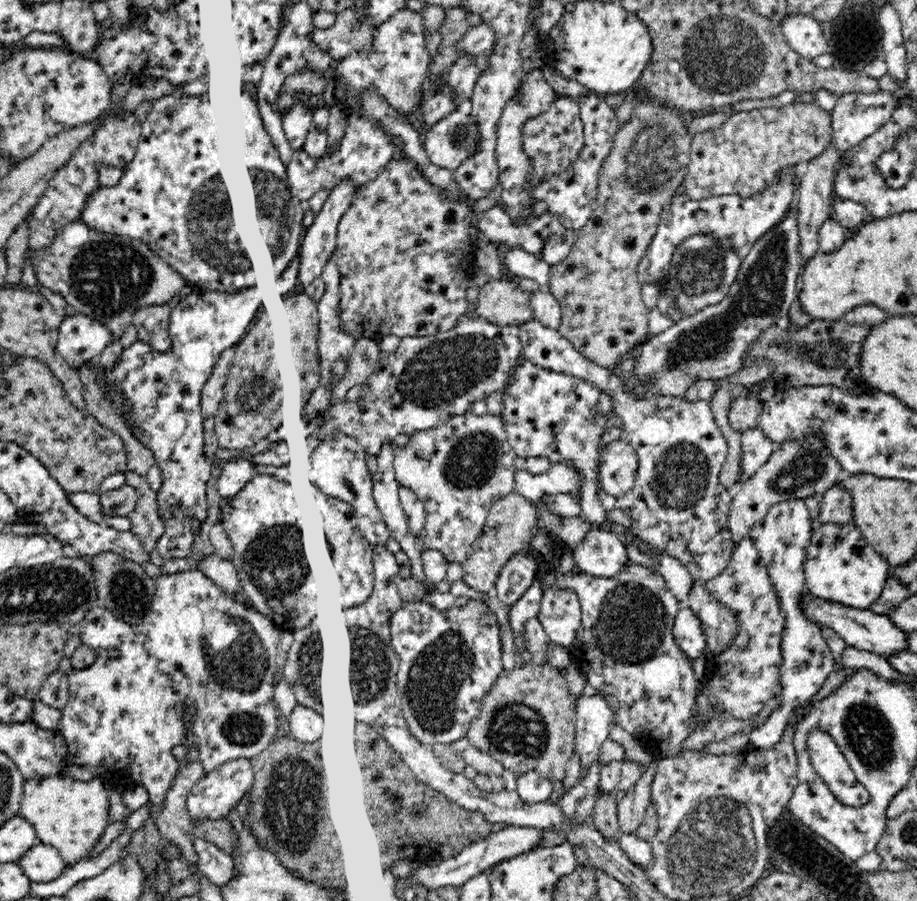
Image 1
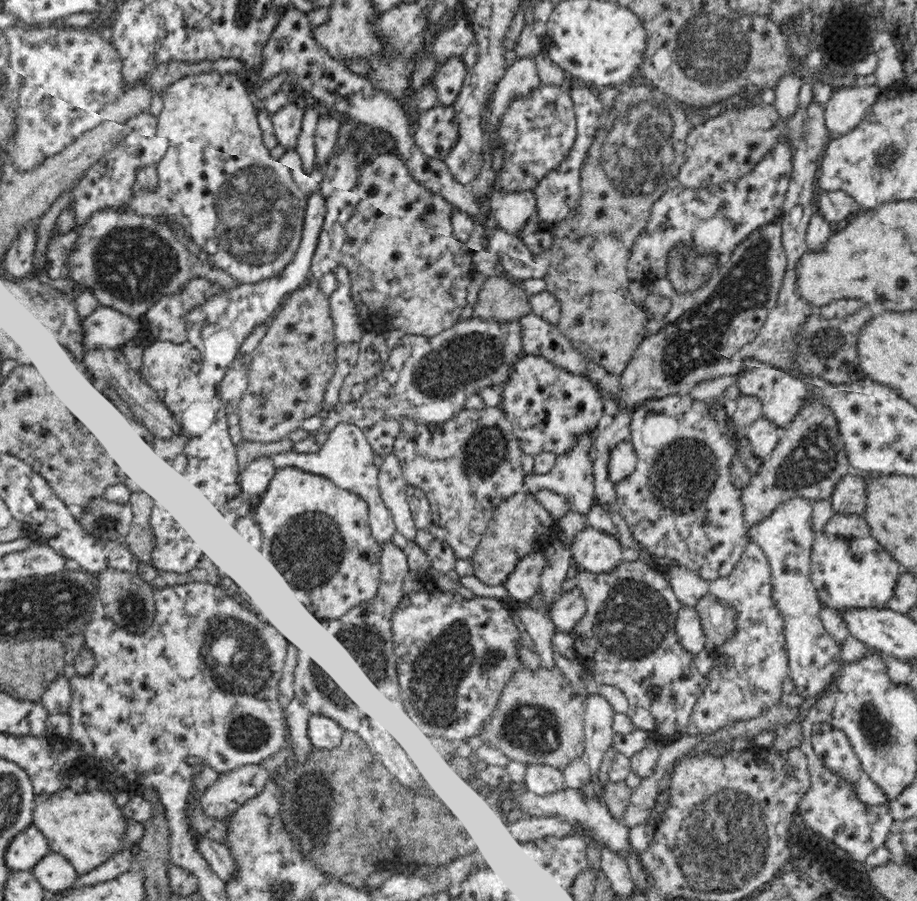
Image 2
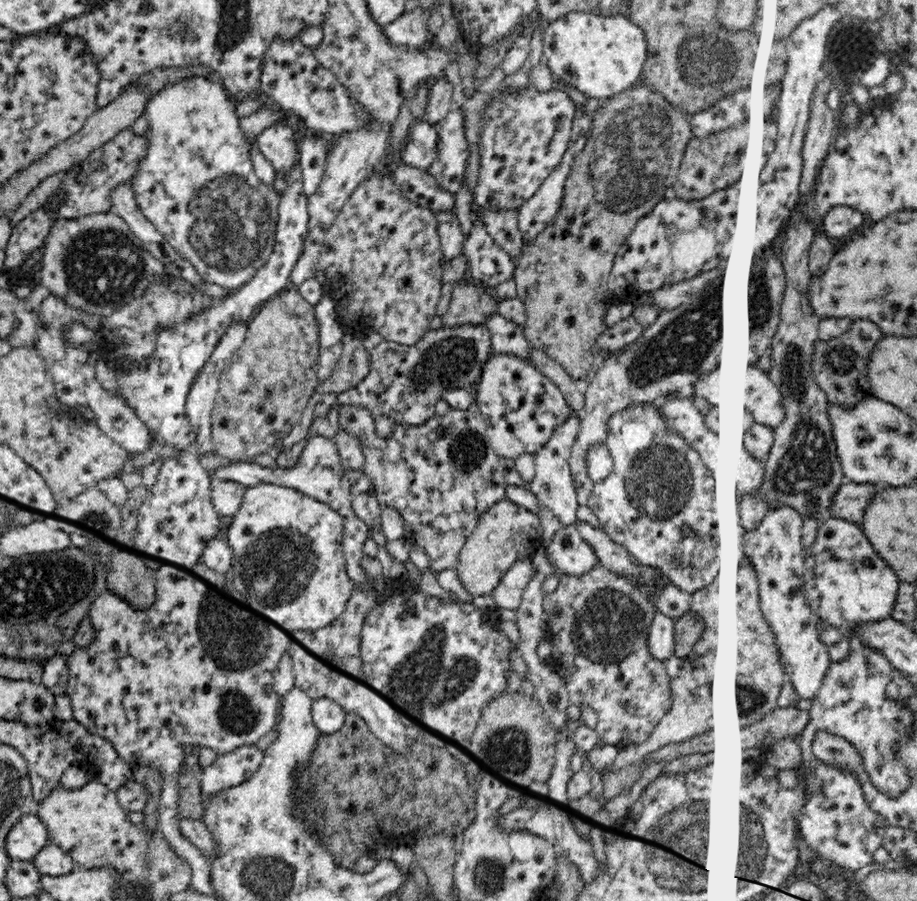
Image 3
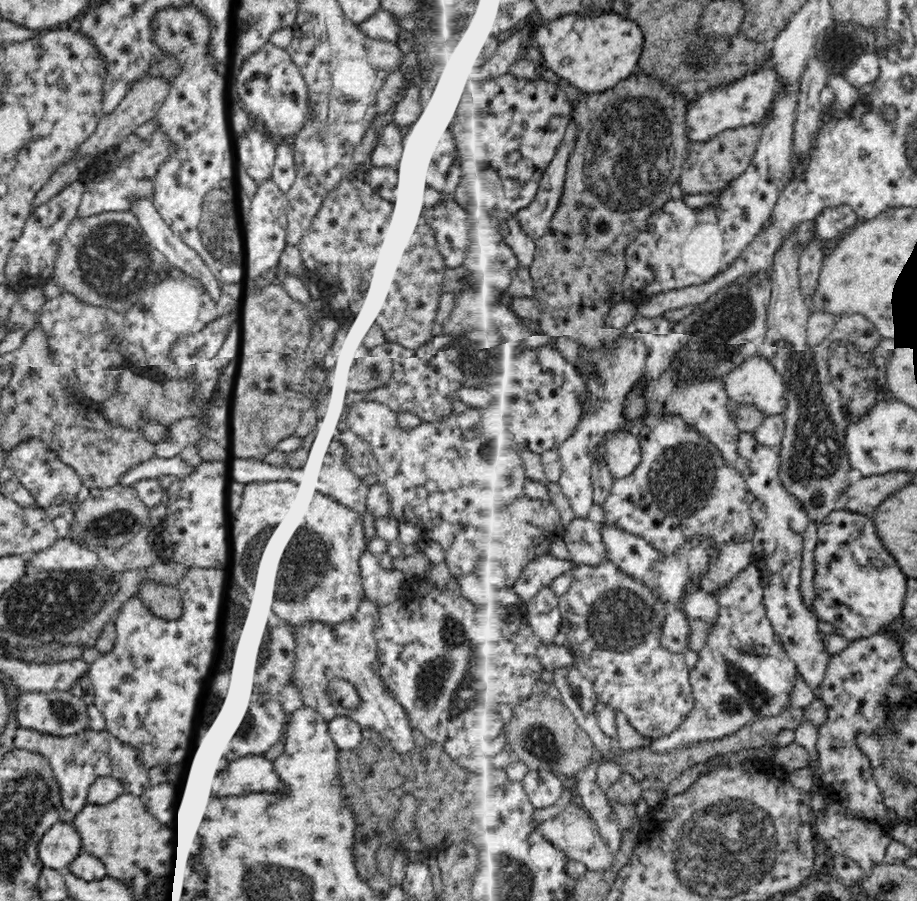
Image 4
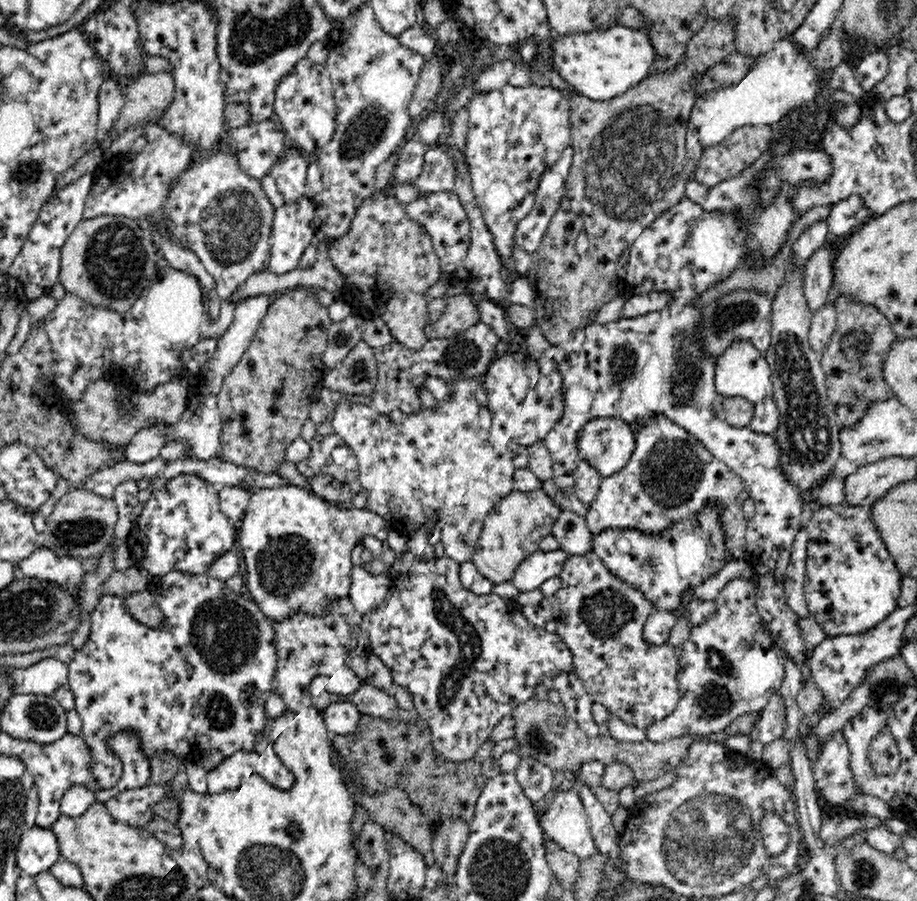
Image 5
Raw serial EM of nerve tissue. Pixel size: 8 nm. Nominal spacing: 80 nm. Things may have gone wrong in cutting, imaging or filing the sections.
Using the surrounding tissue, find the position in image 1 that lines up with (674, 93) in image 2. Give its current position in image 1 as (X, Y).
(685, 100)

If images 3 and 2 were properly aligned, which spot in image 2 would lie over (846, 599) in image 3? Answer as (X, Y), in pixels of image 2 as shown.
(850, 590)

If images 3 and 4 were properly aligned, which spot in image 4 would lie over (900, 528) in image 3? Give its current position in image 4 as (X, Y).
(905, 523)

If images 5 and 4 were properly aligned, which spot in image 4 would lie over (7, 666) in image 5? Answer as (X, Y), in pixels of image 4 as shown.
(31, 662)

